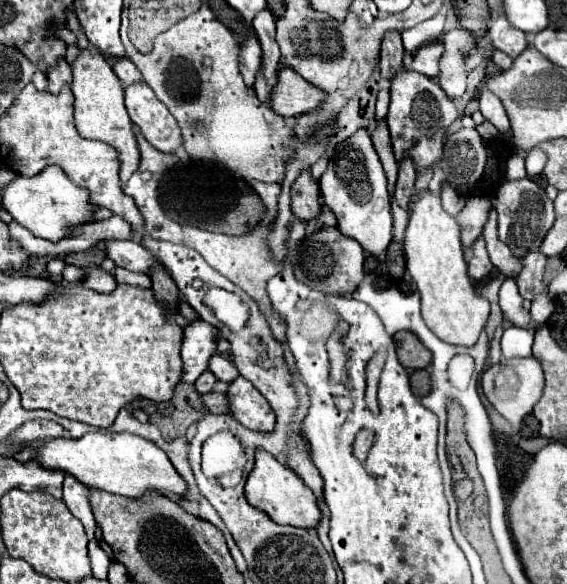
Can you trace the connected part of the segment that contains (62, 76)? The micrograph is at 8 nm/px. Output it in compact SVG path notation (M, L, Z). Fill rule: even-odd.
M62 59L62 61L58 63L58 67L54 67L54 69L48 71L48 91L56 95L64 85L70 85L70 83L72 83L72 69L70 69L70 65Z

